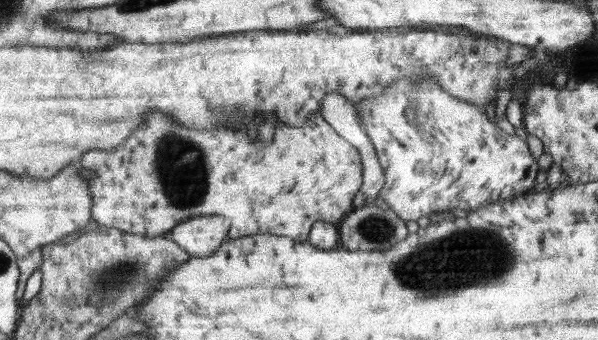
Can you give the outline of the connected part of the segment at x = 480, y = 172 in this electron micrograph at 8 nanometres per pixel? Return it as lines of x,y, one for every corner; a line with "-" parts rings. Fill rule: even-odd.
422,77
422,79
418,79
418,81
411,81
410,79
393,81
391,87
388,87
383,95
379,97
368,97
360,103
359,119
361,119
364,130
367,135
369,135
369,139
375,144
377,156
387,176
386,184
381,190
379,199
383,199
393,211
396,211
400,217
403,218
403,221
419,221
421,217
425,217
433,213
433,211
450,211
451,209
459,208
469,212
486,203
511,199
538,188
538,186
533,185
535,185
535,181
537,181
539,169
542,168
539,167
537,159
531,155
527,141
521,139
521,137
517,137
517,135
507,134
501,127
497,127
497,123
495,124
495,122
490,121
489,117
487,117
485,112
483,112
478,105
461,101
454,95
447,93
434,77
-
411,106
418,111
418,121
416,121
416,123
411,123
410,117
408,117

